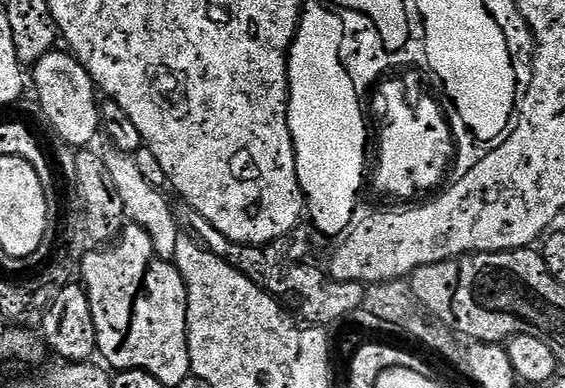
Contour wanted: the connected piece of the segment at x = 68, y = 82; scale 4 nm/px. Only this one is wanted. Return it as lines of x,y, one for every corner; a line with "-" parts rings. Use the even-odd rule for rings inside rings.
52,51
46,53
39,61
35,62
35,97
51,124
51,129
67,145
74,147
87,147
92,144
98,133
101,133
101,109
95,106
97,90
91,77
87,74
79,61
71,56
70,52

